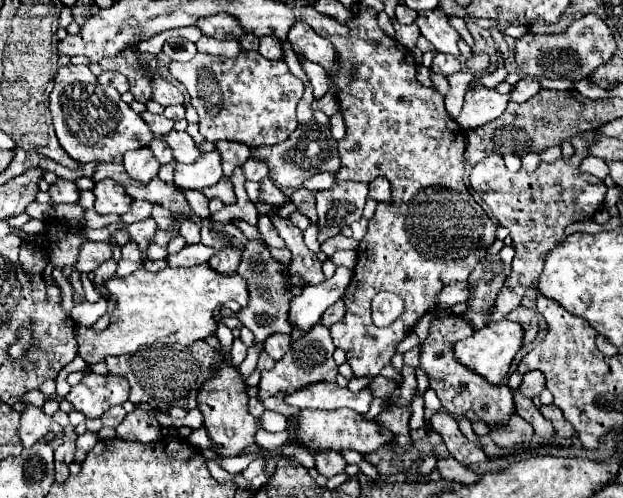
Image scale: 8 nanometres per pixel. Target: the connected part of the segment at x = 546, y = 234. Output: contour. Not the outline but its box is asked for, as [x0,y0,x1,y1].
[469,137,607,321]

